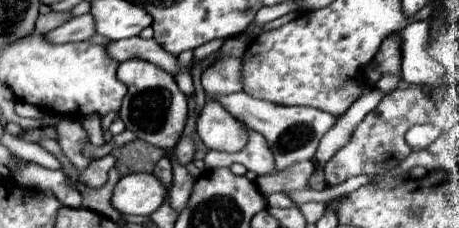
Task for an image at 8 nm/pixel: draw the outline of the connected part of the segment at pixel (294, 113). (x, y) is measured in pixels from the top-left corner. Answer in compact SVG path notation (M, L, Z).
M230 93L230 95L220 95L214 101L218 101L232 117L242 121L248 129L260 133L266 137L274 159L276 159L276 171L286 169L288 165L304 159L312 159L314 151L324 137L326 131L330 131L340 117L332 117L332 113L324 113L320 109L312 107L282 107L282 105L272 105L268 101L254 99L246 93Z

